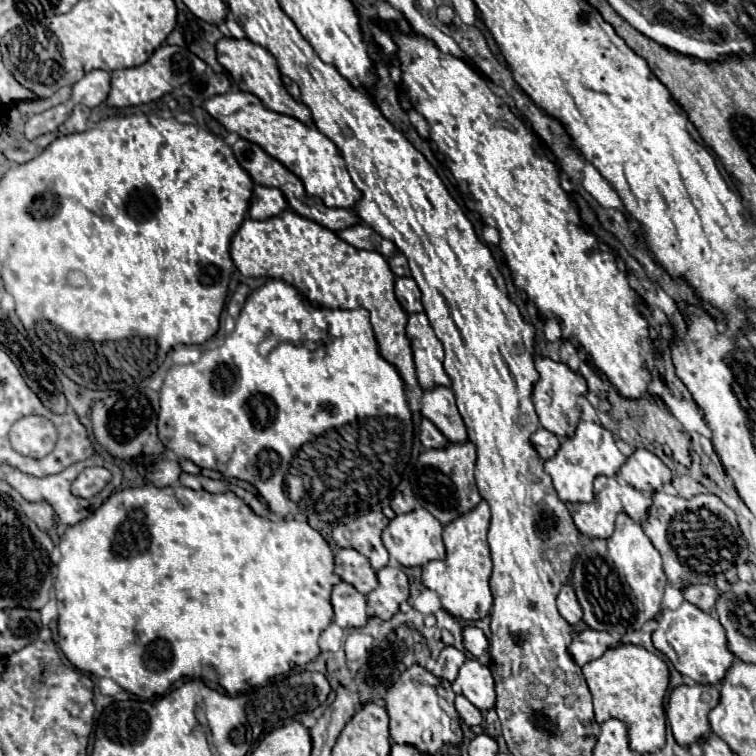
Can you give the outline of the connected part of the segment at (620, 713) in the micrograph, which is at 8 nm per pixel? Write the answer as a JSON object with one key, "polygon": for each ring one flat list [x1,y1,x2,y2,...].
{"polygon":[[623,644,607,650,601,658,583,666,585,680,593,694,595,720,617,718,629,728,629,746,637,754,659,752,665,746,665,696,669,688,667,664,643,646]]}

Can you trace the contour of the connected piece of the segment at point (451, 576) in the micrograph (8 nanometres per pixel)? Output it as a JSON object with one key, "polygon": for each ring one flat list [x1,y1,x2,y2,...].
{"polygon":[[481,502,475,510,463,514,455,522,443,528,443,542,447,548,445,560,433,560,423,568,423,584,439,594,443,608,457,620,475,622,489,616,493,608,493,596,489,590,491,558,487,544,487,530,491,522,491,512,487,502]]}

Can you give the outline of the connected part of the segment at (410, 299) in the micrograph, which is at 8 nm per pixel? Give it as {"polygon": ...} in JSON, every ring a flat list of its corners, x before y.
{"polygon":[[397,278,395,294,407,314,419,314,425,310,421,304,421,290,417,288,413,278]]}

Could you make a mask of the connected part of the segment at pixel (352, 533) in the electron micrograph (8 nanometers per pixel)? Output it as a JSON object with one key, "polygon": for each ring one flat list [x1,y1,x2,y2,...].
{"polygon":[[371,509,345,524,339,524,333,530,333,540,341,548,355,548,369,558,373,570,387,566,389,554,381,542,381,534,387,528,389,518,380,510]]}

